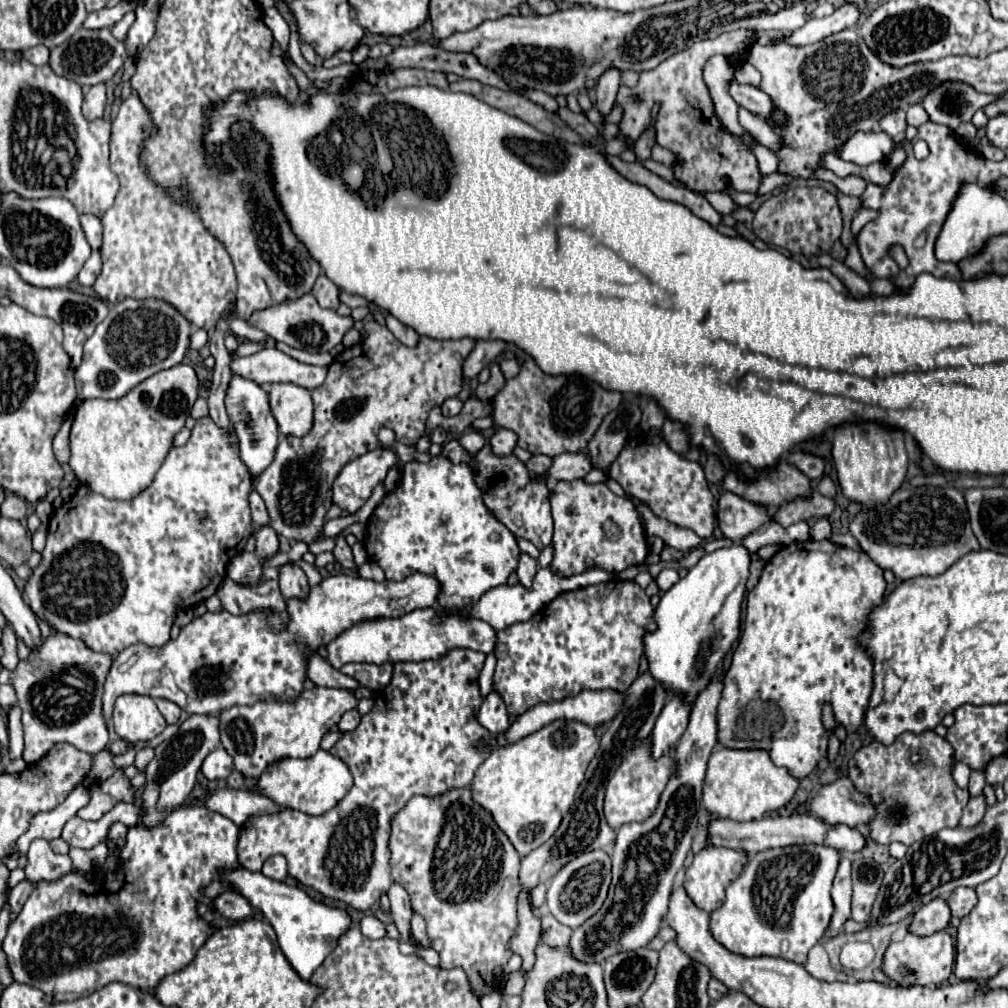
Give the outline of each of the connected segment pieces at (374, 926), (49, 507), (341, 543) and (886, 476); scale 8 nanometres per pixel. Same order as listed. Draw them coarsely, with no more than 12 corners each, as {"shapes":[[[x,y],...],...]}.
{"shapes":[[[375,916],[361,920],[361,932],[367,938],[385,938],[385,924]],[[47,500],[37,502],[37,516],[48,525],[53,505]],[[337,538],[333,556],[343,568],[355,570],[351,548]],[[871,422],[835,430],[843,496],[887,504],[907,474],[903,434]]]}

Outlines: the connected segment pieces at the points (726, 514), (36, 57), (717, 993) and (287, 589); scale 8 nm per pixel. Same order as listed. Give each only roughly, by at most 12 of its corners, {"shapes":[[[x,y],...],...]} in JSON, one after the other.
{"shapes":[[[731,492],[717,502],[723,538],[739,542],[769,522],[763,506]],[[41,44],[25,50],[31,64],[43,66],[49,60],[49,48]],[[711,978],[707,994],[711,1000],[719,1000],[727,994],[719,980]],[[281,566],[279,586],[285,600],[305,600],[311,590],[299,566]]]}

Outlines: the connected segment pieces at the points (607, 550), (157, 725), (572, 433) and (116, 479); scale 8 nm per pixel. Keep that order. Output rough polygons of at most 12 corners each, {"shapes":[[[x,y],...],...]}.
{"shapes":[[[557,482],[555,558],[571,576],[647,556],[635,506],[605,482]],[[153,698],[117,700],[115,732],[131,744],[167,726]],[[531,358],[493,396],[495,426],[553,458],[581,452],[619,392]],[[177,364],[119,400],[85,400],[69,436],[79,482],[145,490],[199,380]]]}

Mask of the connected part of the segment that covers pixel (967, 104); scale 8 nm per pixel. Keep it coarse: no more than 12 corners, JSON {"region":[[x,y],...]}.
{"region":[[947,80],[921,106],[929,120],[955,132],[973,114],[999,100],[969,84]]}

